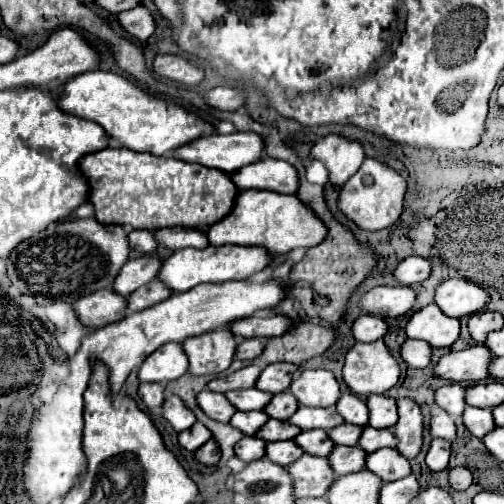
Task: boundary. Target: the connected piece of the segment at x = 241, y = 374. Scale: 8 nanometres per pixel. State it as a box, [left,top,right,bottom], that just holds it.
[207,364,263,392]

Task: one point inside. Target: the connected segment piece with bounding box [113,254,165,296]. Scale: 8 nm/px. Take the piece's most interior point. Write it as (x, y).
(140, 270)

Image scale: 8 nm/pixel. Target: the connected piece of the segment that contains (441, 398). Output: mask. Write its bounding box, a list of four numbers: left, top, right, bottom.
[435,384,467,416]

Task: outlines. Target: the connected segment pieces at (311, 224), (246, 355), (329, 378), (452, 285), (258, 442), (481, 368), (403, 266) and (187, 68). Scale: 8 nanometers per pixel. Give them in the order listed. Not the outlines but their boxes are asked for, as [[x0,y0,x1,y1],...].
[[207,190,325,254],[237,338,265,360],[289,370,341,406],[435,278,489,318],[235,436,265,462],[435,344,493,382],[393,256,431,286],[153,54,205,84]]

